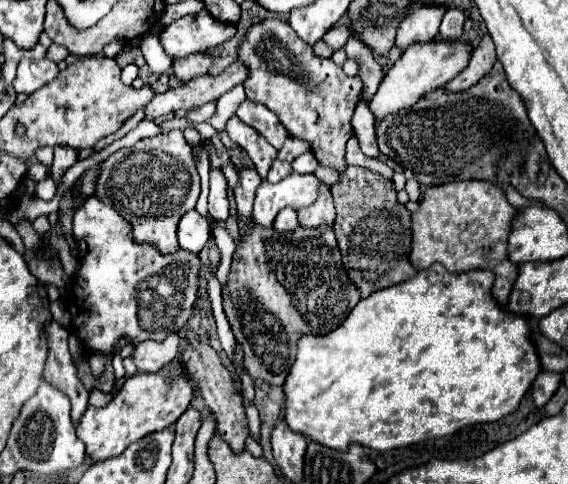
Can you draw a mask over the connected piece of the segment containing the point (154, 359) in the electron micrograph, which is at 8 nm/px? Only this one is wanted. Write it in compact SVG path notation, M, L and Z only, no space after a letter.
M168 334L168 338L164 342L142 340L142 342L134 344L132 360L138 370L156 372L180 352L180 346L182 346L182 338L178 334Z

